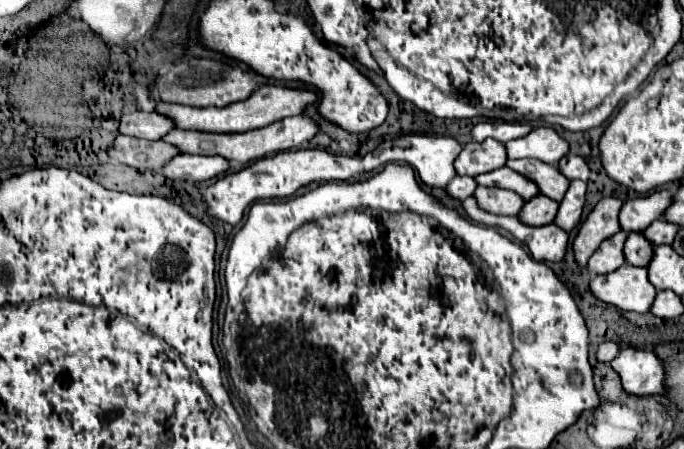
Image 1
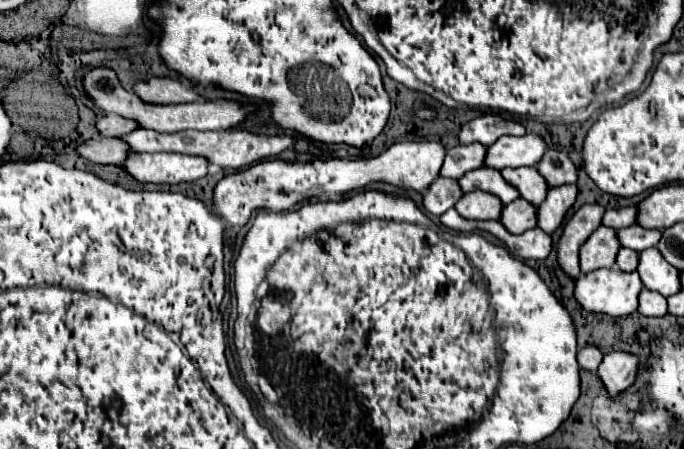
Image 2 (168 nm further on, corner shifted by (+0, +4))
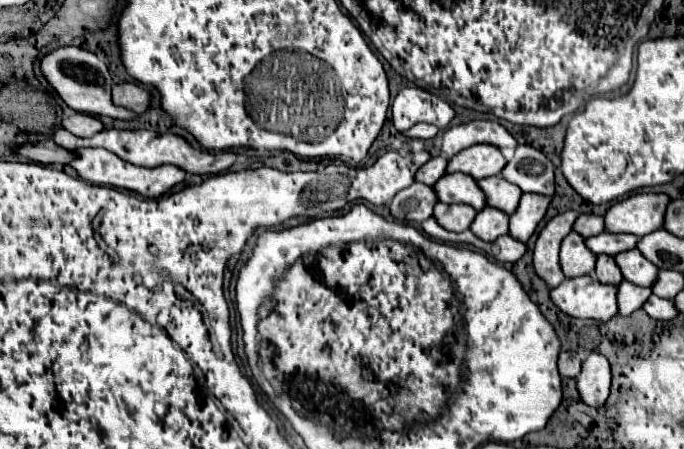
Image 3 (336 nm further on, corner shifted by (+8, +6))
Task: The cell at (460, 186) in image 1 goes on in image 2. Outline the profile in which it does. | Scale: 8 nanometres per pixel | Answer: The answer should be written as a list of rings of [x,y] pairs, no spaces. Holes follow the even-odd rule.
[[[437,178],[429,190],[423,196],[423,206],[427,212],[441,216],[443,212],[447,212],[449,208],[453,208],[457,204],[457,200],[463,196],[459,180],[455,178]]]

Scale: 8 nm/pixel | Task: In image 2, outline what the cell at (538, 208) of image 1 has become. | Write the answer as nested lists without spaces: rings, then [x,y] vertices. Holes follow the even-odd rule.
[[[515,200],[503,208],[503,214],[499,218],[509,232],[521,234],[529,228],[537,226],[537,208],[533,204],[525,204],[525,200]]]

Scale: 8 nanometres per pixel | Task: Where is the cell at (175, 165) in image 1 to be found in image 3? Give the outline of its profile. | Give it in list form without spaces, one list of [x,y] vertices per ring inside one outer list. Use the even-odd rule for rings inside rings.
[[[75,148],[73,154],[75,154],[75,158],[69,162],[69,166],[85,182],[105,184],[105,186],[113,186],[113,188],[121,188],[121,190],[131,190],[131,192],[137,192],[145,198],[159,198],[167,190],[171,190],[175,184],[185,180],[185,172],[177,166],[141,168],[141,166],[135,166],[135,164],[129,164],[129,162],[123,162],[115,154],[109,154],[109,150],[105,150],[105,148]]]

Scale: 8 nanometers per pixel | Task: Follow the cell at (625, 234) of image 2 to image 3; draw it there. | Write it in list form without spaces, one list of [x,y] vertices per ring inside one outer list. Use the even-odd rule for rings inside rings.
[[[601,232],[593,238],[585,240],[585,246],[589,246],[589,250],[593,250],[593,254],[609,254],[615,256],[619,252],[631,250],[635,248],[637,238],[633,238],[633,234],[609,234],[609,232]]]

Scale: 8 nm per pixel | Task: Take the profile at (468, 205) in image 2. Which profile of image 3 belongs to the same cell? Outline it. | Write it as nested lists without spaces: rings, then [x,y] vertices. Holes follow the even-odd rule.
[[[437,202],[433,210],[433,218],[437,218],[439,226],[445,230],[467,230],[475,218],[475,210],[467,204],[441,204]]]

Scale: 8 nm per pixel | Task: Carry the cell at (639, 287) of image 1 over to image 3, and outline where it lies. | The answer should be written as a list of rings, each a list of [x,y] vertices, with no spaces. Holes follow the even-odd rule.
[[[579,276],[553,288],[551,302],[573,318],[607,322],[617,314],[615,292],[617,286],[601,284],[593,276]]]

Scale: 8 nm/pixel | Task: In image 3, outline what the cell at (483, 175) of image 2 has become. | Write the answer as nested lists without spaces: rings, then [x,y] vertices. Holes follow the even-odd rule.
[[[445,174],[433,186],[437,200],[443,204],[469,204],[477,212],[485,208],[485,194],[477,182],[465,174]]]

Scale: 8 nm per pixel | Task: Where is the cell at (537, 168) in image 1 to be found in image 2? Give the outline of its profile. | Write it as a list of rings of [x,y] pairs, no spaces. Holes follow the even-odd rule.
[[[525,166],[525,168],[503,168],[501,170],[503,178],[513,184],[521,198],[529,200],[531,204],[539,206],[541,200],[545,200],[549,186],[545,184],[545,178],[541,174],[537,174],[537,170],[533,166]]]

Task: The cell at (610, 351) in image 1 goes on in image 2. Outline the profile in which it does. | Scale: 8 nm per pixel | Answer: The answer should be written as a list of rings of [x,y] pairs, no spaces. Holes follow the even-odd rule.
[[[585,346],[579,354],[577,354],[577,362],[581,368],[587,368],[591,372],[595,372],[599,368],[603,360],[603,352],[597,346]]]

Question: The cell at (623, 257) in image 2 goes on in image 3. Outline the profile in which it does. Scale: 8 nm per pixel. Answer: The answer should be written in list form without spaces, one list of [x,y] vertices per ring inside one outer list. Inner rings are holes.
[[[597,256],[597,264],[595,264],[595,276],[599,282],[607,282],[607,284],[613,284],[617,286],[617,282],[623,280],[621,276],[621,270],[617,268],[617,264],[613,262],[611,256]]]

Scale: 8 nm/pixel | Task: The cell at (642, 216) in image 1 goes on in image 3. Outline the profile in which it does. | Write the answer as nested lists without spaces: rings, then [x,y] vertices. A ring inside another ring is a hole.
[[[579,214],[575,220],[575,226],[573,226],[573,232],[581,234],[583,238],[601,234],[603,230],[605,230],[603,216],[595,216],[595,214]]]

